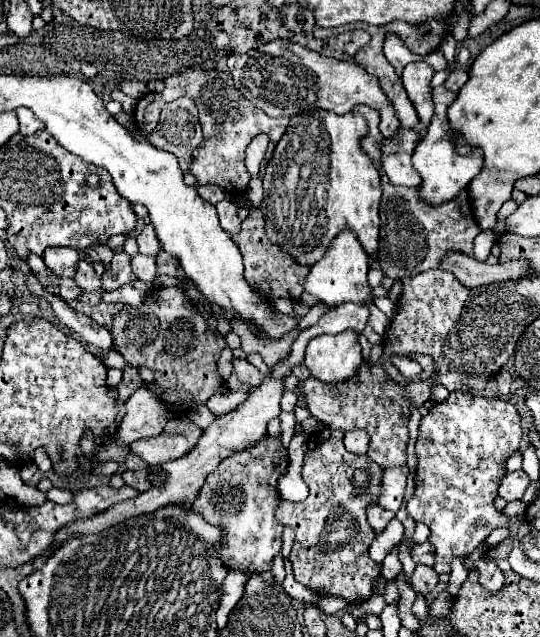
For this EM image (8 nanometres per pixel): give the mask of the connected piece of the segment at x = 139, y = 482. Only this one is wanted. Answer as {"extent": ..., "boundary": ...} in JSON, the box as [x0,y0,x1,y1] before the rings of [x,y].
{"extent":[121,469,151,491],"boundary":[[[139,469],[139,471],[123,471],[121,477],[123,477],[125,485],[129,485],[129,487],[133,487],[133,489],[137,489],[137,491],[147,491],[147,489],[151,489],[151,483],[145,479],[143,469]]]}

